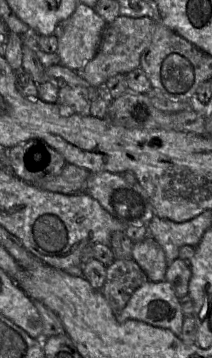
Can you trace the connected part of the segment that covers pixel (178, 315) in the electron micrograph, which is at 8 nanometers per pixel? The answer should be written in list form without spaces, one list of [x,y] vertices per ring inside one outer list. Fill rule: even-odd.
[[[166,280],[145,282],[133,292],[126,306],[116,315],[120,323],[138,320],[169,329],[178,337],[184,318],[180,300],[172,285]]]

